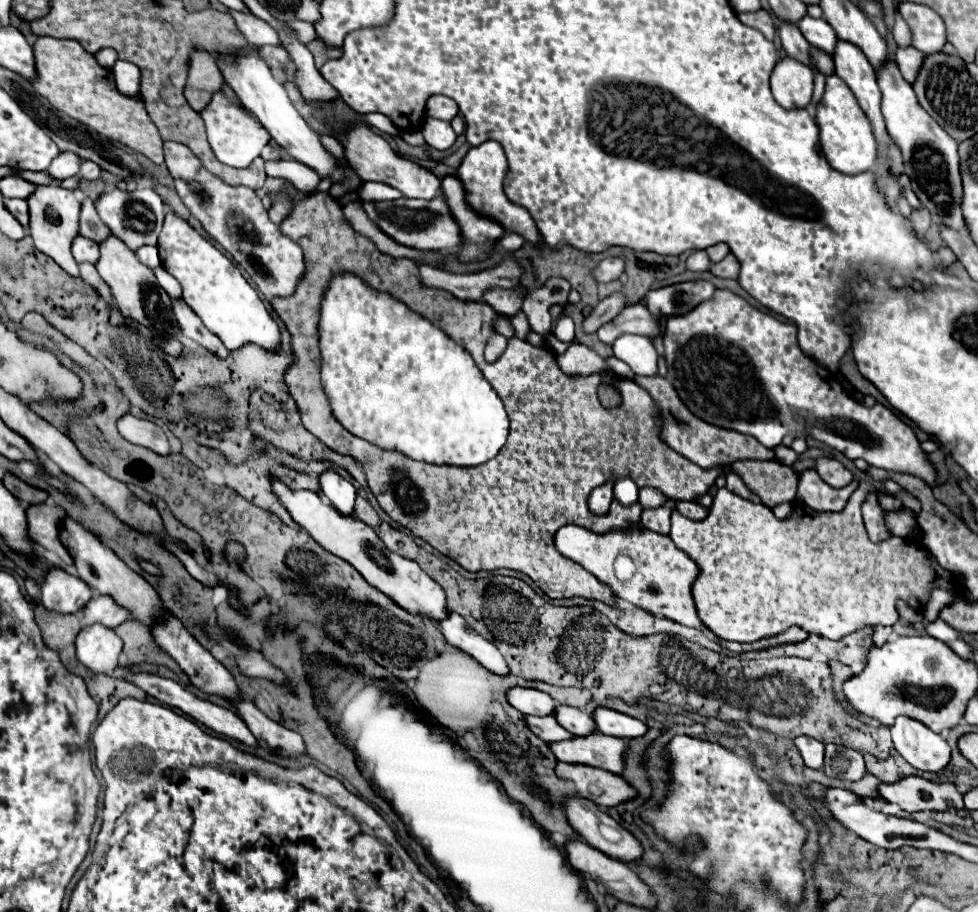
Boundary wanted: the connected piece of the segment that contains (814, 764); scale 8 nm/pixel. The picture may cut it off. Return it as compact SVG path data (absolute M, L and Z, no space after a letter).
M800 735L794 739L806 767L812 767L812 769L820 769L822 763L824 763L824 743L816 741L814 737L808 737L808 735Z

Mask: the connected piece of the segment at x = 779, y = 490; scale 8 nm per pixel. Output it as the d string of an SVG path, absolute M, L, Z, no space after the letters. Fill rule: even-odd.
M766 461L764 467L764 505L774 507L778 503L796 501L798 473L780 461Z

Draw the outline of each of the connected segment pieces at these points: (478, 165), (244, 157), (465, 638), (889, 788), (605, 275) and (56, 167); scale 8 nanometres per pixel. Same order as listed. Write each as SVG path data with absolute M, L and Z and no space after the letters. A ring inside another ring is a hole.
M492 139L490 141L484 141L484 143L477 147L468 149L462 165L454 171L454 175L464 183L468 203L476 211L480 211L482 215L488 215L488 217L500 221L506 231L516 231L526 241L538 243L538 241L542 241L542 237L540 237L540 233L536 229L536 223L532 221L530 213L524 207L514 205L512 201L508 201L508 197L502 191L502 183L504 183L506 173L508 173L508 161L506 161L504 149L502 149L502 145L498 141L492 141Z
M220 91L212 95L212 101L202 111L202 119L206 123L208 143L210 143L212 151L216 153L216 157L222 163L226 163L230 167L248 167L256 157L260 157L262 149L270 141L270 133L260 125L260 121L254 119L248 111L240 109L240 105L236 101L232 101L230 97L226 97Z
M448 613L444 621L438 621L438 627L442 629L444 639L452 647L460 647L464 653L474 657L480 665L484 665L492 673L498 673L498 675L508 673L508 667L500 651L496 649L496 645L480 637L480 633L476 633L470 625L466 625L464 617L460 617L458 613Z
M904 777L892 785L880 785L878 793L904 811L950 811L962 809L962 793L954 785L940 785L922 777Z
M606 257L594 269L594 279L606 283L606 281L618 279L622 273L624 273L624 261L618 257Z
M58 153L52 159L52 165L48 167L48 173L54 179L66 179L66 177L74 177L80 169L82 159L76 157L76 153Z

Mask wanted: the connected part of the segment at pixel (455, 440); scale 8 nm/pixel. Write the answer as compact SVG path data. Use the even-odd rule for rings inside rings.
M336 273L336 277L332 277L332 281L328 283L328 289L322 293L318 333L320 333L318 345L320 345L320 355L322 355L320 383L328 397L328 403L336 421L340 421L340 425L348 429L352 435L364 441L370 441L372 445L378 445L380 449L400 451L414 461L424 461L424 463L434 463L434 465L480 465L496 457L498 451L504 447L506 435L508 435L508 417L506 417L504 405L498 393L492 389L492 385L488 385L486 377L480 373L478 365L472 361L472 355L468 355L464 347L456 345L456 341L452 341L446 333L440 333L440 329L436 329L430 321L424 321L424 317L420 317L418 313L412 313L412 309L408 309L406 305L400 305L400 301L392 301L388 293L376 293L376 289L372 289L370 285L364 285L364 281L360 281L360 277L356 277L354 273Z

